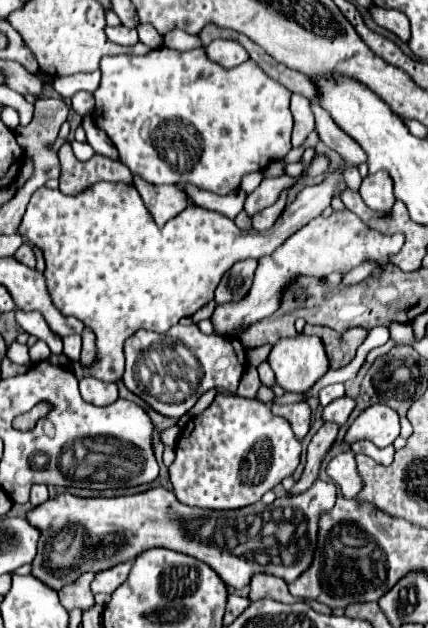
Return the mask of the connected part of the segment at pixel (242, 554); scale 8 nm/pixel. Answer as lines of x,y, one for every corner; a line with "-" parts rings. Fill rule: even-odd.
315,480
307,492
295,498
277,498
269,506
257,502
237,512
185,506
171,490
161,486
117,498
79,498
73,494
59,494
27,512
27,520
43,532
39,556
33,560
33,576
47,582
53,590
61,590
83,572
101,572
115,564
135,560
135,556
149,548
169,548
205,562
229,588
235,590
249,584
251,572
267,572
289,584
309,568
315,552
319,514
331,510
335,498
335,484
323,480
-
255,526
261,528
257,534
253,534
-
299,530
301,538
287,540
289,534
295,536
-
293,540
301,540
301,554
283,552
283,546
291,546

